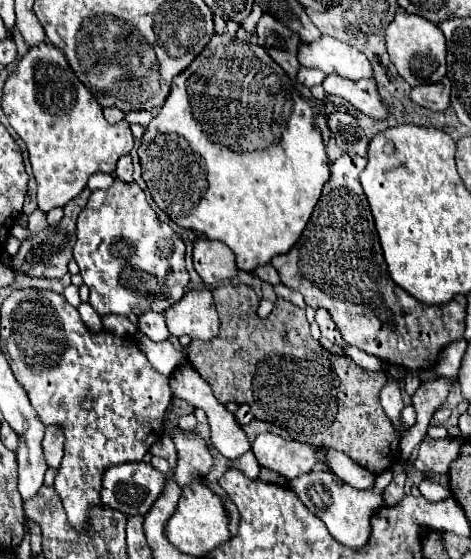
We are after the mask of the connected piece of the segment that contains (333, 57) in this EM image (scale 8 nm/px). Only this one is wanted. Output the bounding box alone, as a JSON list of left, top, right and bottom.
[298,36,374,80]

